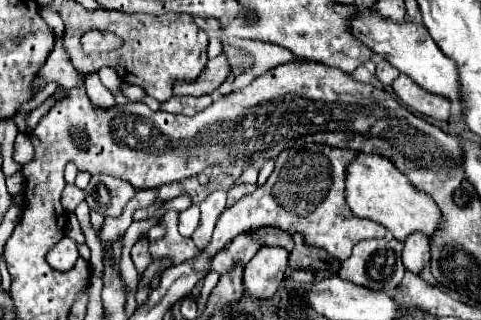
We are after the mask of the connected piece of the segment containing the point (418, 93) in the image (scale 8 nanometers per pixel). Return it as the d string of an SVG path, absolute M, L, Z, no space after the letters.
M399 74L395 82L391 84L393 92L407 104L411 106L417 114L425 114L437 120L447 120L451 102L445 96L435 96L433 92L427 92L419 84L415 84L407 74Z

